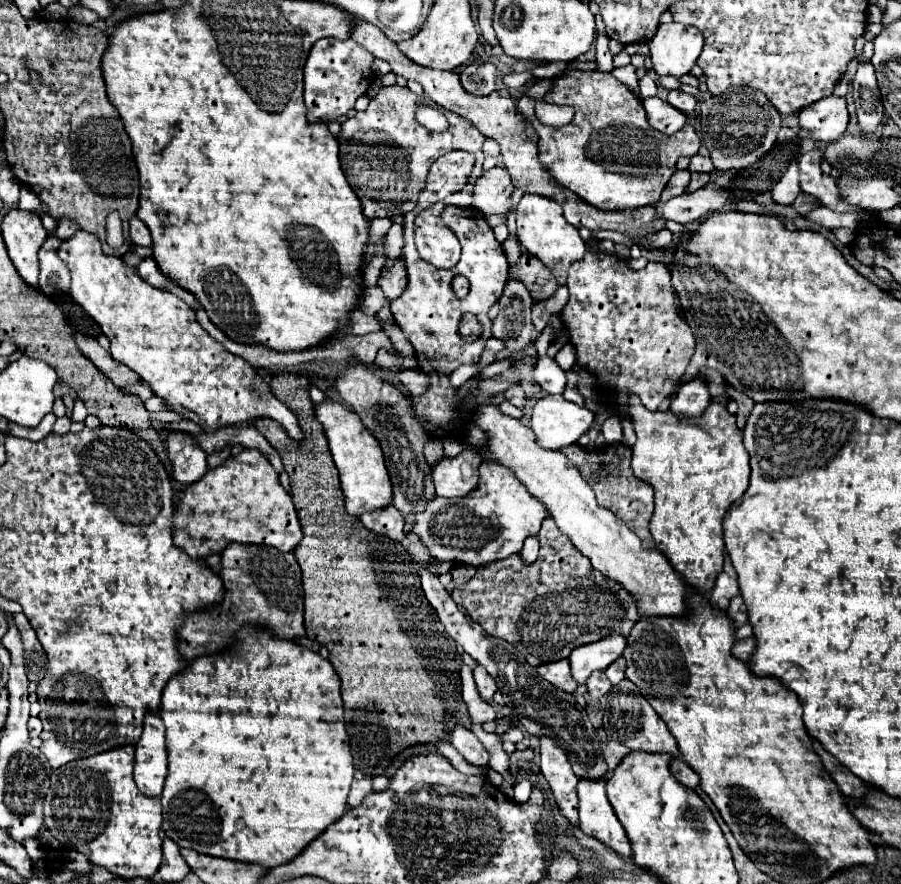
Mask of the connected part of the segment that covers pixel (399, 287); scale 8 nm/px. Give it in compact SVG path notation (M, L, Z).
M393 261L393 265L385 271L381 271L379 287L383 289L385 297L389 301L395 301L405 291L407 279L405 279L405 265L401 261Z

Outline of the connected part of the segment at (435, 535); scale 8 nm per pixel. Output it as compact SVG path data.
M483 461L477 489L463 499L433 497L433 501L425 505L425 513L417 513L413 535L421 539L435 561L455 561L479 567L519 553L525 537L539 533L545 517L545 505L533 497L509 469Z

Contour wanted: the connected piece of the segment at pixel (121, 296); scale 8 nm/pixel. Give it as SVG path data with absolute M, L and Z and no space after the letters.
M77 231L71 239L65 239L61 243L61 247L57 249L57 255L71 269L73 301L79 303L85 309L85 313L91 315L99 323L101 331L111 339L109 353L113 355L113 359L131 367L151 387L155 395L163 397L169 403L173 411L199 423L205 431L215 431L225 425L249 421L251 417L273 417L287 429L289 437L297 441L303 439L295 413L271 393L263 377L245 359L229 353L219 341L215 341L199 325L195 311L187 307L187 303L181 301L177 295L149 285L145 279L141 279L135 267L129 267L123 261L123 257L105 255L101 251L101 241L97 239L95 233Z

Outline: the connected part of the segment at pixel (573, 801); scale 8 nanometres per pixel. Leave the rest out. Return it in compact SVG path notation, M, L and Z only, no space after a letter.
M539 737L539 769L549 781L561 813L577 825L577 775L571 771L565 751L551 737Z

